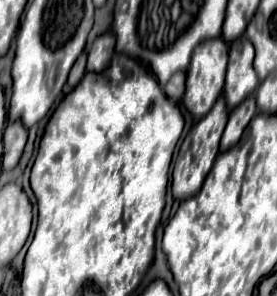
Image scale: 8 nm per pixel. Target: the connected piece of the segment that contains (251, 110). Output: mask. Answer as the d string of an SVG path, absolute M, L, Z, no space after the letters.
M253 95L249 99L245 99L235 111L231 111L227 127L225 127L223 137L221 137L221 147L219 147L221 153L235 147L235 143L239 143L245 127L255 117L255 113L257 113L257 109L255 109L255 97Z

